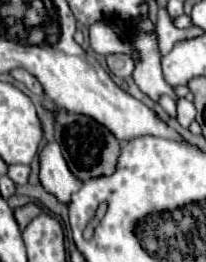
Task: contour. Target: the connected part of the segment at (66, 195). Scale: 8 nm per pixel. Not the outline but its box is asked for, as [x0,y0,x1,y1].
[40,142,80,204]

